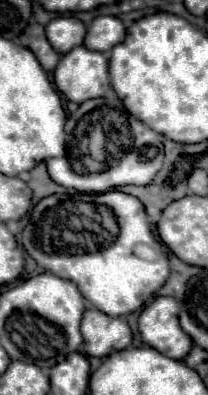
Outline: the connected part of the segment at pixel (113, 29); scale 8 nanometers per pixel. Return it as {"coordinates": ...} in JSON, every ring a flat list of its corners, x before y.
{"coordinates":[[98,16,92,20,84,46,88,50,98,50,98,52,110,52,114,44,120,44,126,36,124,24,116,16]]}

